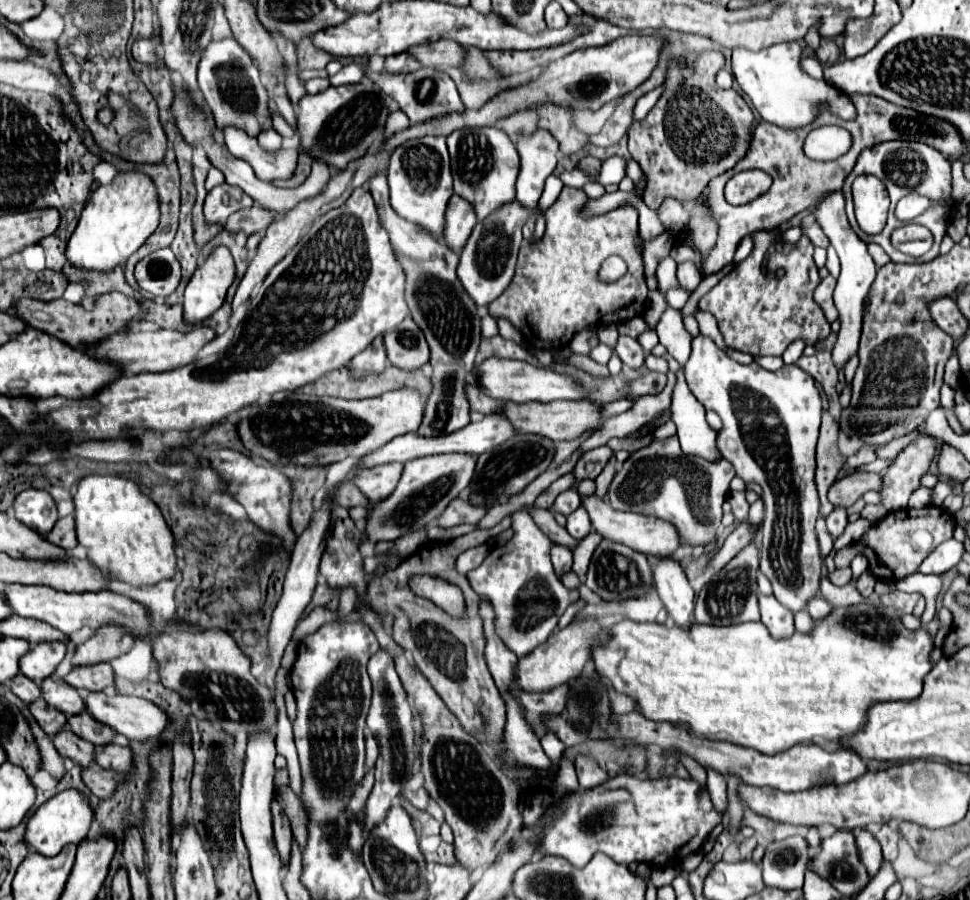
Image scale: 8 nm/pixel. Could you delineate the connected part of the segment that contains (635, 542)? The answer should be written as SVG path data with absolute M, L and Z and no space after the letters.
M595 493L587 495L587 497L581 497L581 505L587 509L593 529L599 535L603 535L603 539L623 543L623 545L627 545L631 549L637 549L637 551L645 553L645 555L657 555L657 553L659 555L673 555L677 551L677 547L681 545L677 529L671 523L663 521L663 519L645 517L645 515L639 515L639 513L631 513L631 511L615 511L609 505L607 499L597 497Z

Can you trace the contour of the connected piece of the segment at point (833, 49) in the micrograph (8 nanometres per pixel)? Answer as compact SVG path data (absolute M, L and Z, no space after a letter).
M821 39L821 47L817 49L817 59L821 63L835 63L841 55L841 49L835 45L833 39Z

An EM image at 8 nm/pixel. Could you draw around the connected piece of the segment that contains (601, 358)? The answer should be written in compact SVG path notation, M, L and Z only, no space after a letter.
M601 343L601 345L597 345L597 347L591 351L589 357L591 357L593 361L597 361L597 363L607 363L609 357L611 357L611 349Z

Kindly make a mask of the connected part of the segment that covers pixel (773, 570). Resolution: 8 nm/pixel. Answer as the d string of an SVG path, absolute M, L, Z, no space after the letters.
M703 335L693 339L693 351L683 367L683 373L691 393L703 403L703 407L713 409L721 417L723 427L717 431L717 445L723 457L735 465L737 477L743 481L757 481L763 487L765 519L761 525L761 573L771 581L775 599L791 609L791 613L797 613L805 609L807 601L817 595L823 567L815 535L819 497L813 475L815 445L821 423L821 397L815 381L797 365L787 365L779 371L767 371L757 363L735 363L711 341L711 337Z

